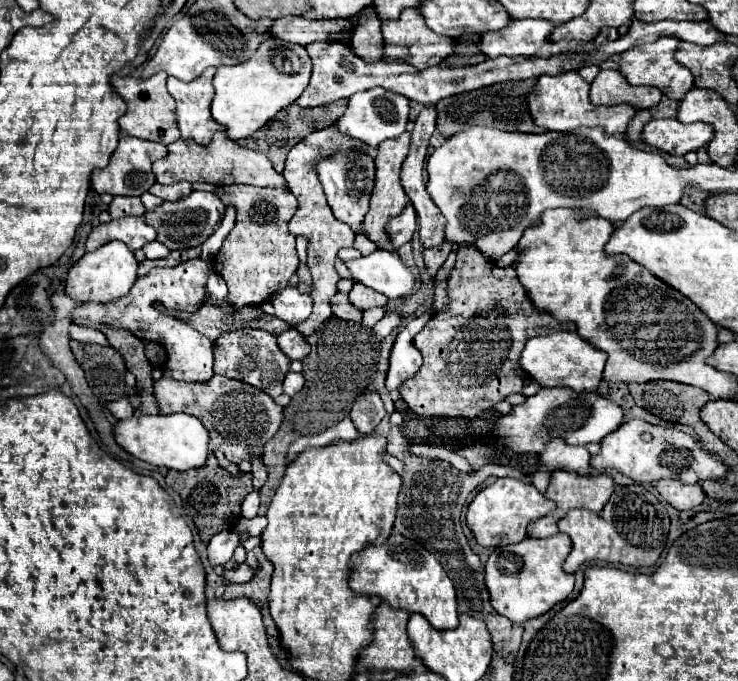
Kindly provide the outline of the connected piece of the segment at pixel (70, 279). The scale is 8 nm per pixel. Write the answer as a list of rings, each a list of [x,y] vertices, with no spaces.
[[[109,242],[95,252],[85,254],[77,264],[69,268],[69,276],[65,280],[65,294],[77,300],[79,304],[85,302],[97,302],[97,304],[109,304],[115,302],[123,296],[129,294],[133,282],[135,282],[135,272],[137,272],[139,262],[135,260],[133,252],[123,244],[123,242]]]

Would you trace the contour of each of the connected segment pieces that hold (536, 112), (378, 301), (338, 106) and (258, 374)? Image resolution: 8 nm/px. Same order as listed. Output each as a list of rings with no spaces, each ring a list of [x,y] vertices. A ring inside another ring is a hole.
[[[567,72],[567,74],[557,74],[557,76],[541,76],[529,94],[529,112],[531,118],[537,126],[545,130],[573,130],[579,126],[587,128],[603,128],[607,136],[613,134],[625,134],[629,120],[635,116],[637,108],[629,104],[619,104],[619,106],[593,106],[589,102],[589,84],[577,74],[577,72]]]
[[[361,284],[353,286],[353,290],[349,292],[349,300],[361,312],[365,312],[369,308],[375,308],[375,306],[385,306],[387,304],[387,296],[381,296],[379,292],[373,292],[371,288],[361,286]]]
[[[341,100],[341,102],[333,102],[329,106],[323,106],[323,108],[299,108],[297,104],[291,104],[289,108],[283,108],[281,112],[277,112],[277,116],[273,120],[269,120],[269,124],[265,124],[265,128],[257,130],[253,136],[249,138],[243,138],[239,140],[241,146],[245,148],[251,148],[251,150],[257,150],[257,152],[263,152],[269,162],[273,164],[273,168],[277,172],[283,172],[283,166],[285,166],[285,158],[289,154],[289,150],[301,142],[307,134],[315,132],[315,130],[323,130],[323,128],[329,128],[339,116],[341,112],[345,112],[347,108],[347,100]]]
[[[255,328],[225,332],[221,338],[215,340],[213,350],[215,350],[215,374],[261,388],[273,398],[283,394],[283,378],[289,372],[291,360],[281,352],[281,348],[277,346],[277,338],[273,334]]]

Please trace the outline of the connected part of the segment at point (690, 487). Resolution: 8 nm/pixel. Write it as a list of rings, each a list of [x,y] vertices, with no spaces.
[[[663,478],[663,480],[655,482],[655,488],[663,496],[663,500],[669,502],[677,510],[697,508],[705,498],[705,492],[701,490],[701,484],[683,484],[681,480]]]

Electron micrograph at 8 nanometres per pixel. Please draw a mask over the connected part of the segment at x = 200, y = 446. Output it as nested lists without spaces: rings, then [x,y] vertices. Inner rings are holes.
[[[157,414],[157,416],[133,416],[121,420],[113,426],[115,442],[133,454],[135,458],[149,462],[159,468],[173,470],[191,470],[205,464],[209,454],[209,432],[205,426],[191,414]]]

